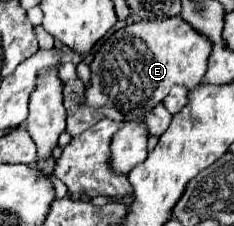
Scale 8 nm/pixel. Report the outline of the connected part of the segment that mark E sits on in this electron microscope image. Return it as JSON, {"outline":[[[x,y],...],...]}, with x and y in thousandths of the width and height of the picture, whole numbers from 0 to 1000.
{"outline":[[[778,75],[692,93],[590,93],[504,128],[410,235],[385,305],[393,367],[368,394],[368,465],[496,473],[513,500],[607,518],[701,447],[744,376],[829,394],[863,367],[906,235],[906,181],[803,111]]]}

